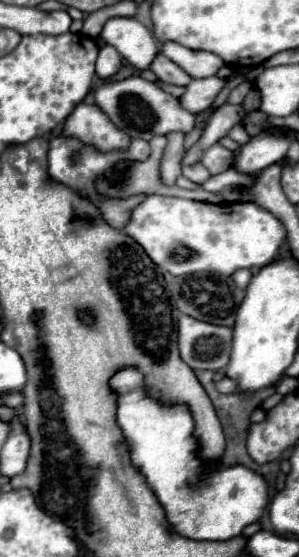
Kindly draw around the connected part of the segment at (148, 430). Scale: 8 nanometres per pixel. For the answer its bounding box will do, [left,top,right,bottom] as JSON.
[111,368,267,540]

